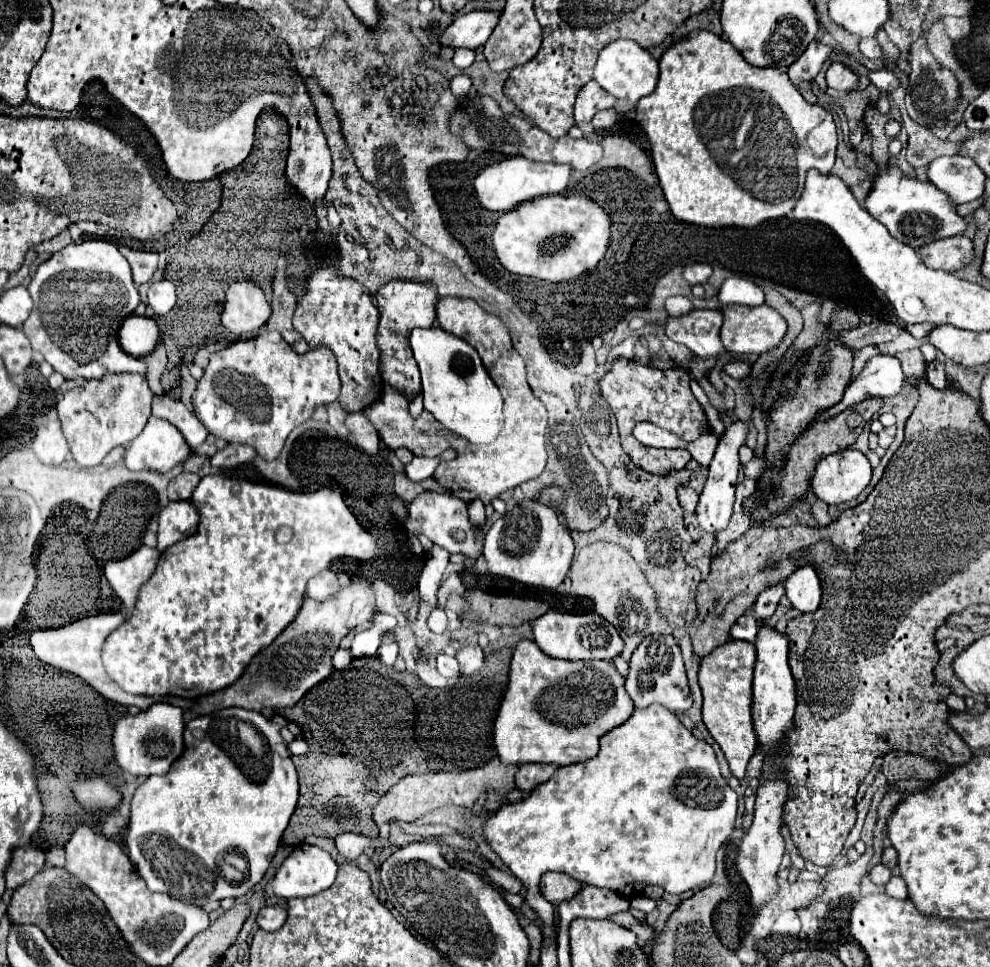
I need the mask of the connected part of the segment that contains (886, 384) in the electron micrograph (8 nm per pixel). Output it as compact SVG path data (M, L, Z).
M877 355L865 365L863 373L847 387L847 393L843 395L843 399L831 409L819 413L813 423L829 421L833 419L833 415L849 409L851 405L867 397L897 395L901 391L901 385L903 385L903 371L901 371L899 359L893 355Z

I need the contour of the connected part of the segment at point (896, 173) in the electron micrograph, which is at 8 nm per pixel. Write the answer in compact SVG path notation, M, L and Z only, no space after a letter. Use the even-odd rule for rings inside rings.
M871 161L863 167L867 173L871 173L873 185L865 197L865 209L871 217L875 217L879 223L887 227L887 231L897 239L907 243L913 249L919 249L925 243L961 235L967 227L965 219L961 219L955 213L955 207L945 201L945 193L935 189L931 183L923 183L919 179L907 177L897 165L879 165L877 161Z

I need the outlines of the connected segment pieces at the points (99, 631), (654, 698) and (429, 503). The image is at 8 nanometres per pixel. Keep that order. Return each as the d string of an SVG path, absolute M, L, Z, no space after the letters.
M101 613L101 615L93 615L93 617L85 617L81 621L73 621L61 629L55 629L57 633L53 633L53 629L37 629L29 633L29 649L33 649L33 653L37 653L37 657L41 657L41 661L45 661L49 667L79 667L79 661L83 663L97 663L103 669L103 661L101 661L101 647L103 641L107 639L107 635L111 631L115 631L121 623L125 621L123 613Z
M651 633L639 643L639 647L631 655L625 689L631 695L631 699L635 701L637 709L647 707L651 703L661 703L669 711L679 713L679 711L687 711L691 707L693 699L691 699L687 677L685 677L681 649L673 635Z
M425 491L419 497L411 501L407 507L407 519L405 519L405 529L409 535L425 535L429 537L435 545L447 549L449 553L463 553L471 561L481 557L483 549L483 535L473 529L467 517L467 505L461 503L461 499L453 497L451 493L435 493L435 491Z

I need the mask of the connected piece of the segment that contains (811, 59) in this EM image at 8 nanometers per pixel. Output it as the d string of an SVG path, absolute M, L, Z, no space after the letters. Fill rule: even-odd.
M813 41L807 45L805 53L789 67L787 75L791 79L793 85L797 85L799 81L813 81L815 75L821 71L823 61L827 61L833 55L833 47L823 45L819 41Z

